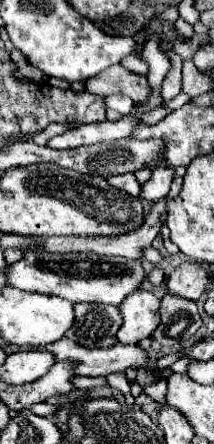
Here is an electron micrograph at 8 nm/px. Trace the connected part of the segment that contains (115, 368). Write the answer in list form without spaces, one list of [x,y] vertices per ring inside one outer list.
[[[60,339],[44,347],[44,351],[52,353],[56,361],[72,361],[72,369],[76,375],[110,375],[124,371],[128,367],[146,367],[146,351],[138,345],[122,345],[116,343],[110,349],[86,349],[70,339]]]

